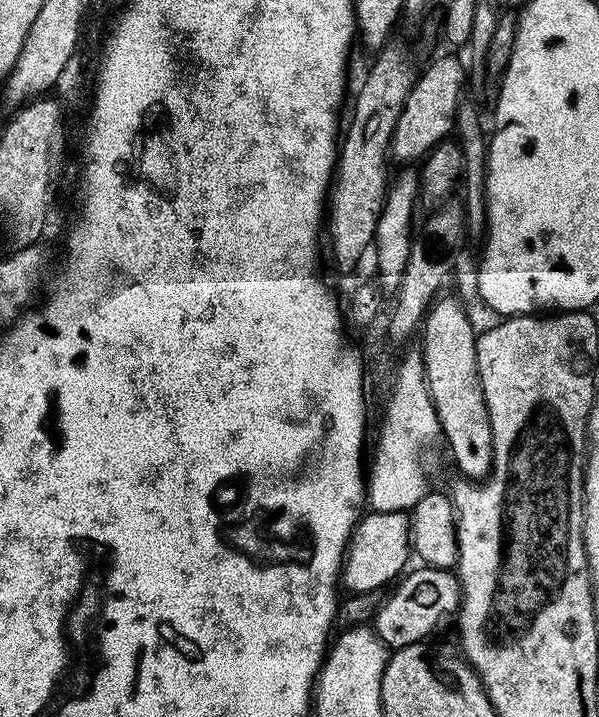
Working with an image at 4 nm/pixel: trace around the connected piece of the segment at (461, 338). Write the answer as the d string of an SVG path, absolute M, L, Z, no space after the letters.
M441 295L428 308L422 321L422 336L424 332L424 380L428 384L428 393L432 399L431 411L443 439L448 439L448 448L452 451L452 460L461 477L473 482L480 482L492 470L492 427L490 414L486 406L486 398L482 390L482 382L478 374L478 358L476 357L477 329L472 329L472 320L468 312L452 296Z

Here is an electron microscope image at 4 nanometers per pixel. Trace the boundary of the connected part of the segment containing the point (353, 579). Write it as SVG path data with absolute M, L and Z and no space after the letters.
M372 510L369 513L356 521L342 565L342 584L352 594L384 588L388 583L391 585L409 567L408 556L412 547L409 513L404 510Z

